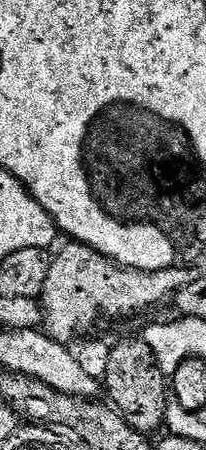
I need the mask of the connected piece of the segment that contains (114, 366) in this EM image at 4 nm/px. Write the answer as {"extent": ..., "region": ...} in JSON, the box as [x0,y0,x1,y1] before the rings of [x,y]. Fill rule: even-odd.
{"extent":[104,337,168,433],"region":[[[140,337],[122,339],[110,348],[108,373],[104,380],[109,402],[132,425],[143,433],[163,430],[168,406],[168,375],[156,361],[156,353]]]}

